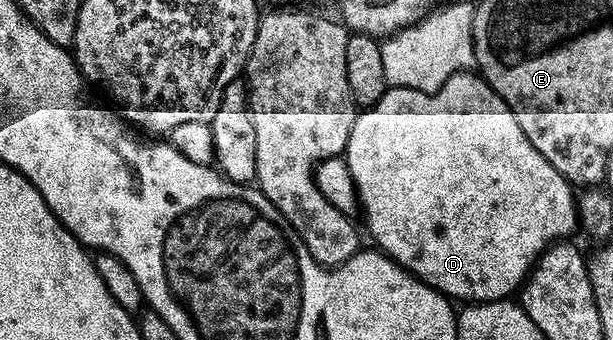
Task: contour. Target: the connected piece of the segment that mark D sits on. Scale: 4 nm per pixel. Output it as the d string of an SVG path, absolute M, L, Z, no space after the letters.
M456 71L455 74L446 76L442 86L426 98L429 100L422 107L421 99L423 95L420 91L412 91L406 87L389 87L378 97L376 103L358 110L357 120L348 124L349 136L345 138L343 158L357 190L360 210L365 210L365 227L373 238L372 246L450 300L494 303L496 299L509 299L512 291L514 290L514 294L526 278L537 256L554 241L569 237L573 227L575 231L578 226L574 188L569 180L557 172L555 165L551 165L551 161L547 161L547 157L543 157L543 153L539 153L539 149L535 149L535 145L527 141L513 112L490 89L480 74Z

